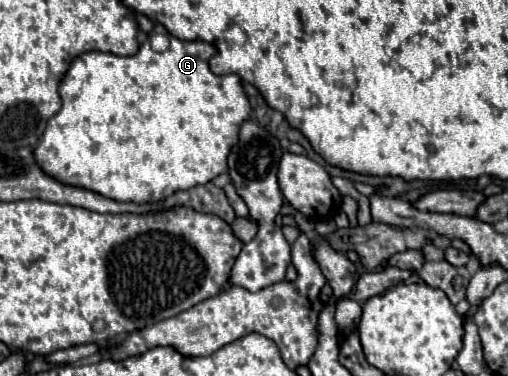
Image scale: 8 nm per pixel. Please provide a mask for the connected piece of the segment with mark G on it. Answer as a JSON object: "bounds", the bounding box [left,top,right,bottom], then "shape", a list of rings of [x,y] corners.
{"bounds":[35,23,251,203],"shape":[[[155,23],[153,31],[163,31],[163,35],[169,39],[169,49],[163,53],[157,53],[151,49],[151,45],[145,41],[139,51],[131,57],[119,57],[113,53],[101,53],[101,51],[87,51],[83,55],[79,55],[67,75],[63,77],[61,85],[59,85],[59,95],[63,101],[63,107],[57,115],[53,115],[47,121],[47,129],[43,133],[43,137],[39,139],[37,147],[35,147],[35,157],[37,163],[41,165],[41,169],[45,173],[49,173],[51,177],[67,183],[67,185],[77,185],[77,187],[85,187],[91,189],[103,197],[115,199],[115,201],[133,201],[133,203],[157,203],[163,201],[167,197],[171,197],[175,191],[181,189],[191,189],[195,185],[203,185],[213,181],[217,175],[227,173],[227,155],[231,151],[231,147],[235,145],[235,139],[239,139],[239,127],[243,125],[243,119],[251,117],[251,105],[249,99],[243,91],[241,85],[241,77],[239,75],[215,75],[209,69],[209,59],[217,53],[217,49],[211,43],[205,41],[181,41],[177,37],[173,37],[163,25]]]}

